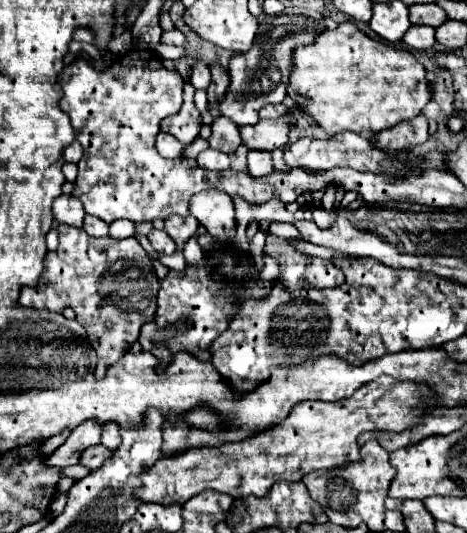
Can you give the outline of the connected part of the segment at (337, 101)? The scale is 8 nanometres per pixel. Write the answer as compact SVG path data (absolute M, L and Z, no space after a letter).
M353 22L339 24L335 30L323 30L321 34L317 34L313 44L299 46L293 52L293 74L289 74L287 96L301 112L309 114L317 122L317 126L321 126L329 136L345 130L357 134L377 134L381 130L387 130L389 126L395 126L397 122L415 118L431 100L425 68L415 60L415 56L407 50L397 50L385 42L365 36Z

